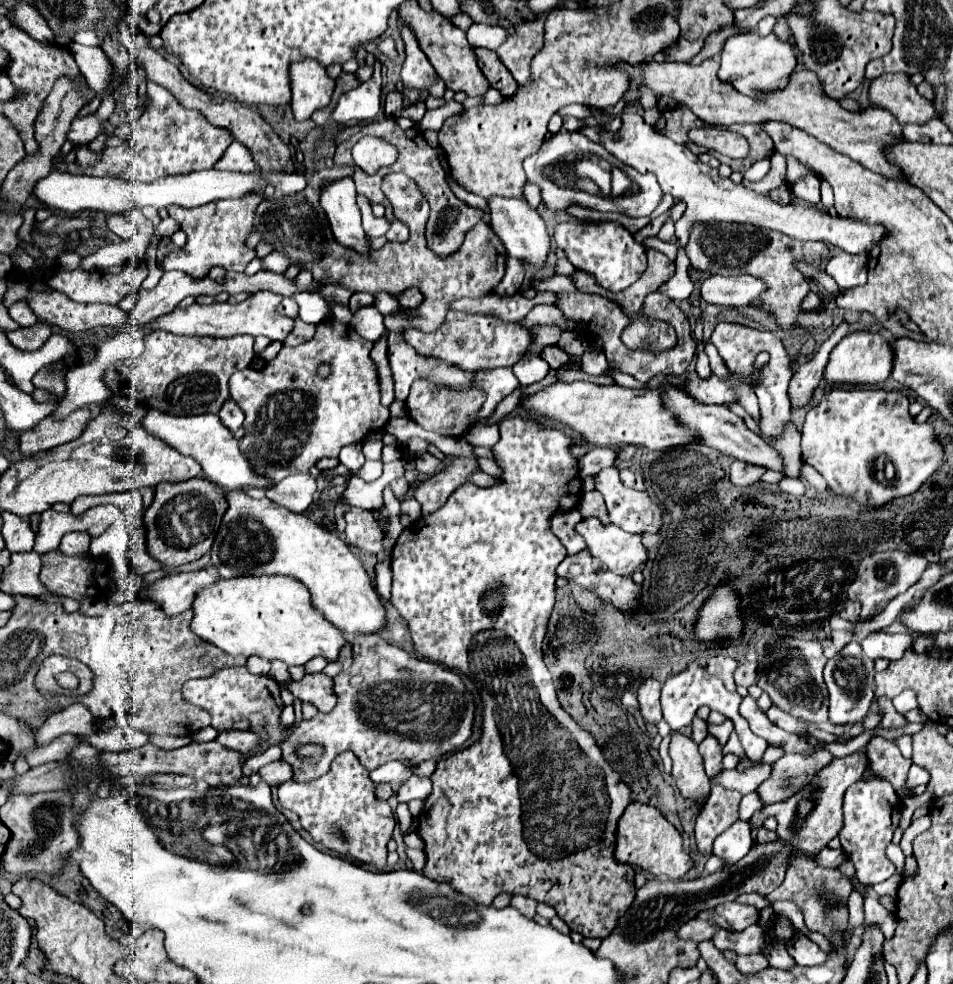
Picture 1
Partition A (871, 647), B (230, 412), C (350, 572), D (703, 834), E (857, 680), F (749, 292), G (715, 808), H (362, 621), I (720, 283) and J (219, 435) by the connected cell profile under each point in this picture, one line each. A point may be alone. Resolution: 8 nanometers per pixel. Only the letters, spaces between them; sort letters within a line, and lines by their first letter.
A
B
C H
D G
E
F I
J

